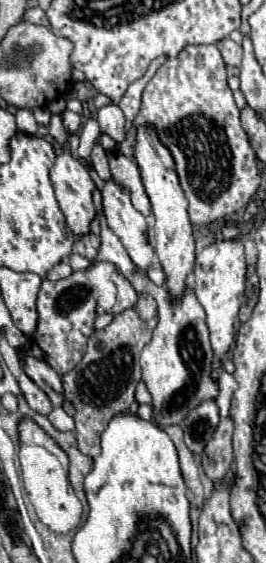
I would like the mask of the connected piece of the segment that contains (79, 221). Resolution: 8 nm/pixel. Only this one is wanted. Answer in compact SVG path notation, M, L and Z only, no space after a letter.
M53 114L51 116L51 124L49 124L49 134L53 136L55 142L59 142L63 146L63 152L57 156L55 160L55 166L51 168L51 182L53 182L53 188L55 188L55 196L57 196L57 202L59 202L59 208L61 212L65 214L65 220L67 220L67 226L71 228L71 232L75 236L81 236L81 234L87 234L89 232L89 224L95 216L95 206L93 206L93 180L87 172L87 168L81 164L79 156L75 152L71 152L69 148L69 134L67 130L63 128L63 118L61 114Z

